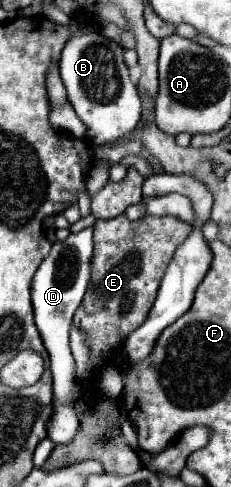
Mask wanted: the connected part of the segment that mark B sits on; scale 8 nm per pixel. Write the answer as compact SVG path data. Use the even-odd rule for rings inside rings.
M99 33L73 37L73 41L69 41L61 53L59 73L67 89L69 103L79 119L87 125L85 137L91 137L95 145L123 137L139 123L141 99L137 87L129 79L129 69L123 63L123 49L113 39Z

